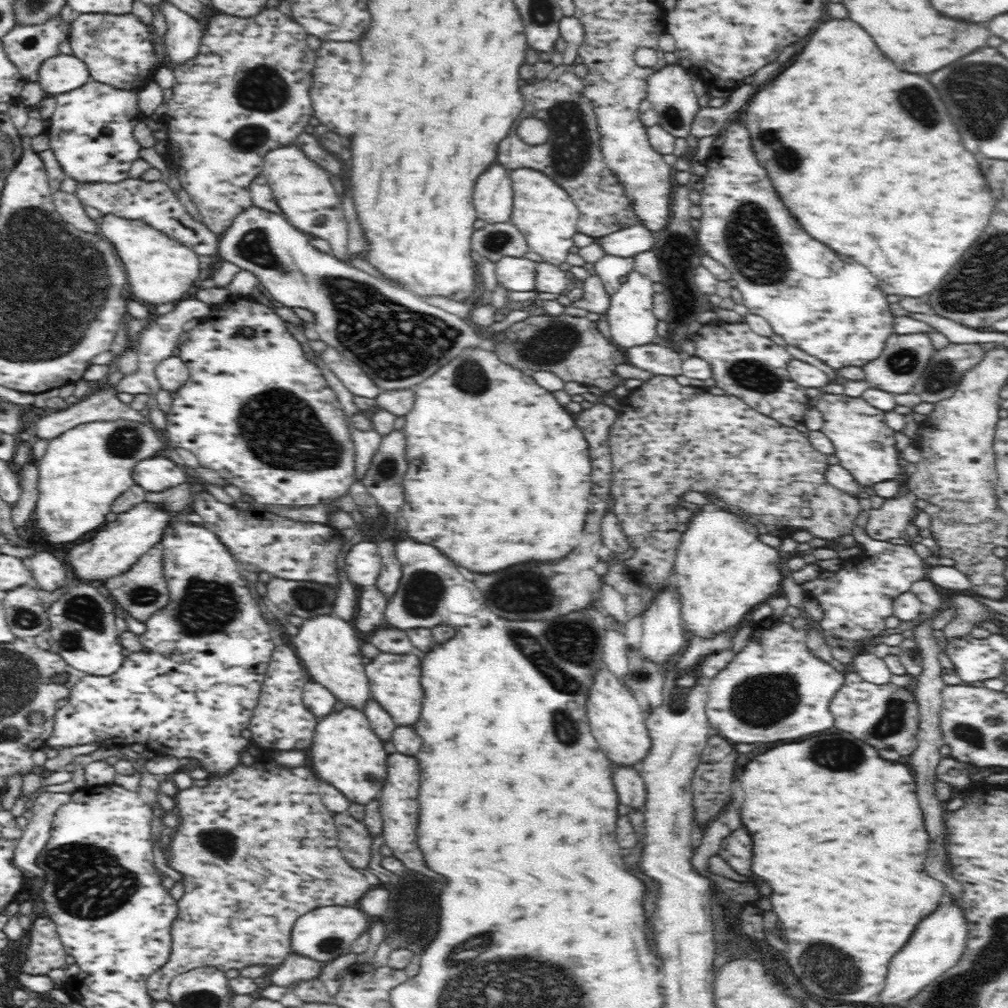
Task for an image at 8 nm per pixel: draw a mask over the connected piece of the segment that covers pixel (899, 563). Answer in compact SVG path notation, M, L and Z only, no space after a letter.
M855 525L852 536L864 547L862 555L846 559L838 572L822 572L820 578L804 582L804 592L818 601L824 610L820 628L830 640L869 640L880 636L885 629L884 619L893 612L893 600L898 594L910 591L917 580L926 578L922 558L910 546L898 546L889 541L870 538L866 530Z

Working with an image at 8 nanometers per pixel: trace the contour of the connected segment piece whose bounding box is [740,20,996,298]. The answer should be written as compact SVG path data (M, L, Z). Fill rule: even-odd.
M828 20L818 30L814 30L814 38L810 38L810 42L804 46L804 50L792 62L792 66L786 68L776 80L766 84L758 94L754 94L750 98L741 111L740 119L747 128L747 132L750 133L751 149L754 151L755 157L760 166L763 169L766 168L780 200L786 204L790 214L800 222L800 226L814 240L830 246L832 250L836 250L842 256L850 256L856 262L864 264L878 278L878 284L882 286L884 294L920 298L924 294L932 292L934 286L938 286L938 282L942 280L942 276L946 276L952 270L952 266L960 260L960 256L984 232L990 210L993 210L996 203L995 198L992 198L992 194L988 190L988 184L986 184L980 168L978 168L976 158L962 146L960 134L954 128L954 124L948 116L948 110L944 108L944 102L940 100L934 86L930 82L926 82L926 78L920 78L918 74L906 74L906 72L898 70L894 66L894 62L890 62L890 58L886 58L878 50L878 46L866 34L866 30L862 30L852 20ZM828 160L834 160L834 164L838 164L838 160L842 160L840 162L842 166L822 166L822 164L830 164Z

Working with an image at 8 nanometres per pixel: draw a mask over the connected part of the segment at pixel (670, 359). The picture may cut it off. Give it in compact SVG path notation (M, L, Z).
M656 342L649 345L634 346L625 349L627 362L640 370L652 372L658 376L680 376L682 372L682 360L678 351L674 351Z

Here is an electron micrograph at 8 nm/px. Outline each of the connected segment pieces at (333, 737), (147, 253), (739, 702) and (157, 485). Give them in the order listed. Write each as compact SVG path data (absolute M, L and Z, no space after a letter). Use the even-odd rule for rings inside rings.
M354 707L332 711L318 721L314 732L312 746L312 768L332 786L340 790L346 798L358 804L365 805L378 799L382 790L382 782L386 778L386 752L382 740L376 736L363 711Z
M104 214L98 222L100 234L114 244L130 282L130 290L138 300L144 300L148 304L168 304L184 299L192 290L192 284L201 278L201 274L205 274L200 269L199 254L141 220Z
M779 593L767 599L767 603L772 607L772 616L754 624L747 646L734 655L730 664L710 682L707 690L707 720L720 732L720 737L732 744L794 742L832 728L834 717L829 709L830 702L845 682L844 674L809 651L806 629L795 629L790 623L781 621L790 606L786 597Z
M160 456L138 462L133 474L135 484L140 485L145 492L162 493L167 488L188 482L188 476L182 468Z

